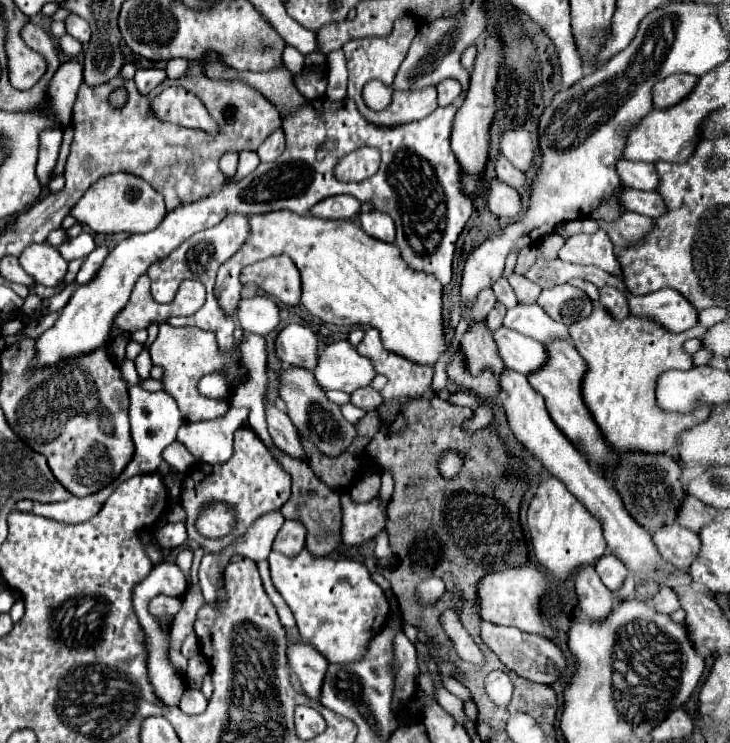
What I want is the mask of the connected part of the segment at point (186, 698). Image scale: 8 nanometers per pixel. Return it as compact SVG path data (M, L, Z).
M186 689L182 699L180 699L180 709L188 715L204 713L206 705L208 705L208 699L202 695L200 689Z

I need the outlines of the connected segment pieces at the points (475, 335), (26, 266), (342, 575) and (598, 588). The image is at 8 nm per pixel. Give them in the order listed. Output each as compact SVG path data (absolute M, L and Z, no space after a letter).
M486 319L474 321L468 327L468 331L460 339L460 347L466 355L466 365L472 375L478 375L484 367L490 367L494 375L500 375L504 371L504 363L498 357L496 343L492 339Z
M46 241L26 247L26 251L22 251L18 259L22 269L36 283L42 283L46 287L54 287L58 281L62 281L68 269L68 261L60 255L56 247L52 247Z
M306 549L294 559L272 551L268 561L274 587L292 609L302 639L316 647L330 663L348 663L360 659L362 651L366 651L368 641L380 631L380 627L384 627L390 611L384 591L370 579L366 565L348 558L334 560L331 557L312 557Z
M592 565L582 567L576 575L576 593L580 601L582 613L588 617L592 623L602 623L606 615L614 609L614 593L608 591L602 581L598 579L598 573L594 571Z

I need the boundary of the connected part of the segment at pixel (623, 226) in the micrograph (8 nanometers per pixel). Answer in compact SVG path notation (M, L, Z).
M624 209L622 215L610 223L606 223L604 219L598 219L598 227L610 235L610 241L614 243L616 251L622 251L632 243L638 243L650 231L652 219Z

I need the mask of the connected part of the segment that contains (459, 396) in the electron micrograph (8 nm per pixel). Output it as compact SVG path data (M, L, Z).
M454 391L454 393L450 393L450 403L454 403L454 405L466 405L466 407L470 407L470 409L476 409L476 407L478 407L476 397L472 397L472 395L464 393L464 391Z

